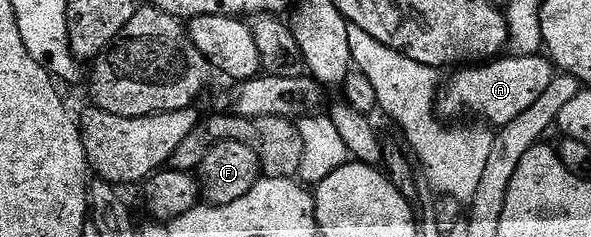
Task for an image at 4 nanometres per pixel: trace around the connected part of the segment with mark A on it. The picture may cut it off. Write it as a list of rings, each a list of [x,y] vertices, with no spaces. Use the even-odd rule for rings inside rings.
[[[512,54],[511,59],[503,58],[499,57],[482,65],[467,65],[456,70],[456,75],[448,83],[446,80],[445,86],[437,96],[438,110],[444,116],[459,115],[463,110],[472,111],[483,118],[480,120],[496,128],[513,121],[513,117],[519,117],[525,109],[529,109],[529,105],[533,105],[533,101],[537,101],[537,97],[541,97],[541,93],[545,93],[545,89],[549,89],[553,64],[550,58],[542,54]]]

